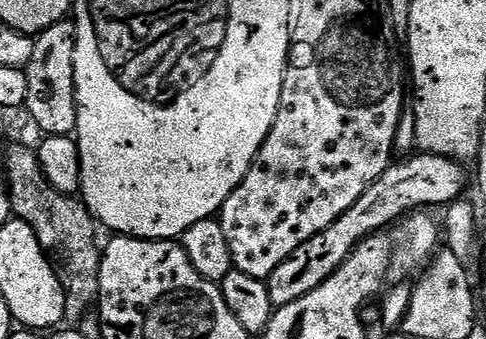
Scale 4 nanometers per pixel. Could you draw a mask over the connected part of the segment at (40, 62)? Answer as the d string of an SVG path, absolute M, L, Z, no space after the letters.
M65 18L39 33L34 40L34 54L26 65L30 94L26 112L41 128L44 136L72 136L76 130L76 87L74 86L75 19Z

